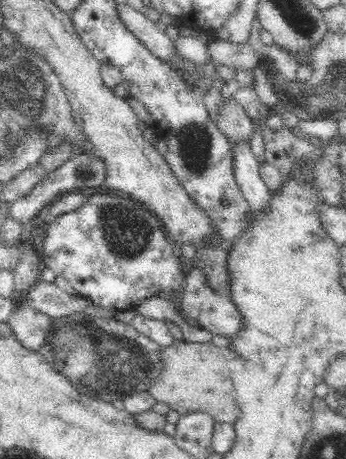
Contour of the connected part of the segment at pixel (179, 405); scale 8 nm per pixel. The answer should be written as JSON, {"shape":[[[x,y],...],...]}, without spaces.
{"shape":[[[176,340],[163,351],[166,364],[164,375],[150,391],[157,401],[167,403],[180,415],[197,411],[209,414],[216,422],[235,424],[243,417],[243,408],[237,401],[237,389],[233,381],[233,363],[245,361],[239,350],[209,342]]]}

